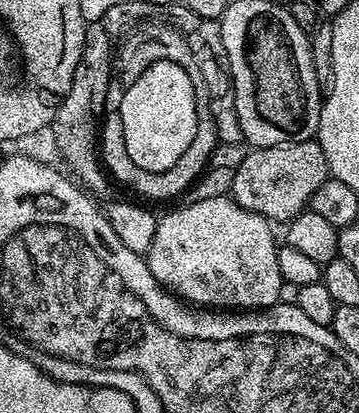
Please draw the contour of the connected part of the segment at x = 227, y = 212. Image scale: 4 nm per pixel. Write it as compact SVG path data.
M230 195L207 196L204 200L195 200L192 204L185 205L184 208L175 208L172 212L167 212L164 216L158 217L153 242L145 253L145 259L153 278L157 278L157 282L162 288L167 289L168 292L192 306L206 306L211 310L269 310L274 304L279 303L281 286L284 281L281 278L281 270L277 270L279 248L277 243L275 244L275 236L271 233L271 228L273 228L272 221L266 220L264 216L258 216L255 212L245 210L236 200L231 199Z

